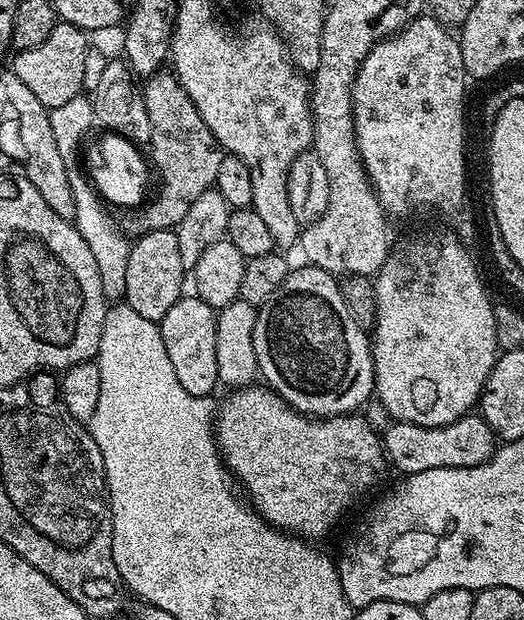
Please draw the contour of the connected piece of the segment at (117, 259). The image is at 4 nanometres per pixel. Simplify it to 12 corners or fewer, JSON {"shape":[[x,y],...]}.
{"shape":[[91,98],[49,110],[70,175],[73,224],[97,261],[105,300],[126,287],[131,244],[80,168]]}

